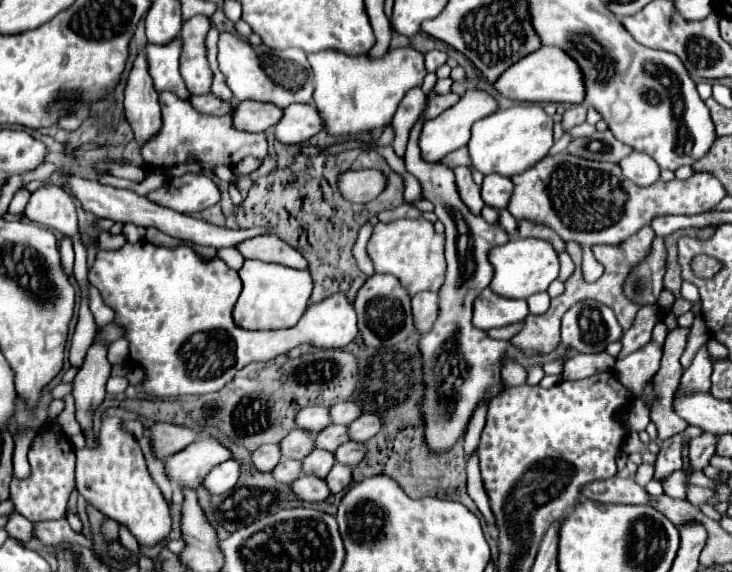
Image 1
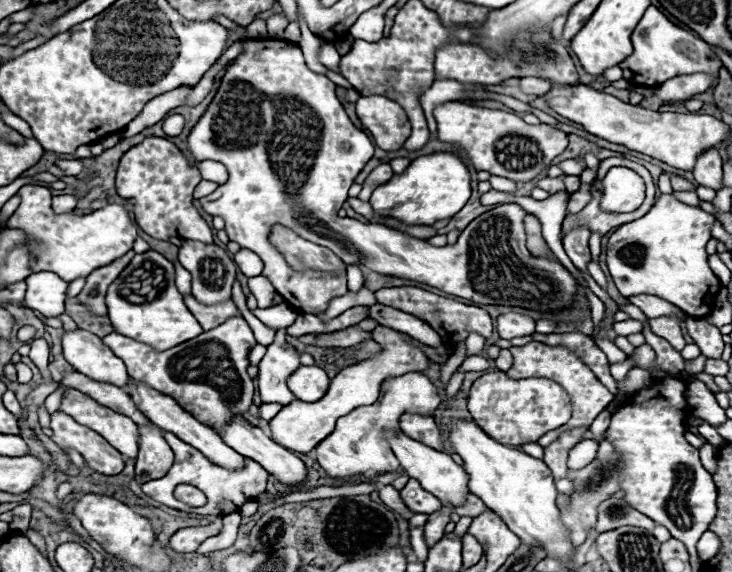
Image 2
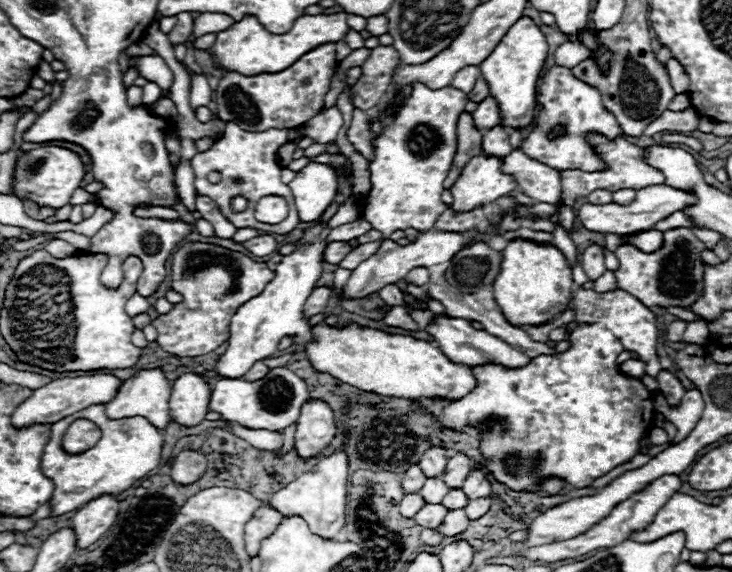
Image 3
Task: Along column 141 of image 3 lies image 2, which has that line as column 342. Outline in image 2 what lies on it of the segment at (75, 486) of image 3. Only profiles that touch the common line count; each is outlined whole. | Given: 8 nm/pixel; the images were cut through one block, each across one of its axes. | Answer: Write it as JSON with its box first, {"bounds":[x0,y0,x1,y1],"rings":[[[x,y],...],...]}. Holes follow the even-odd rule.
{"bounds":[316,372,440,478],"rings":[[[406,372],[396,378],[388,378],[380,386],[378,402],[372,406],[360,406],[352,410],[352,414],[340,418],[336,430],[320,442],[316,448],[318,464],[330,478],[350,478],[350,476],[366,476],[366,474],[384,474],[394,472],[400,468],[396,456],[388,446],[386,432],[398,434],[400,426],[398,420],[404,412],[418,412],[432,416],[440,406],[438,388],[420,372]]]}

